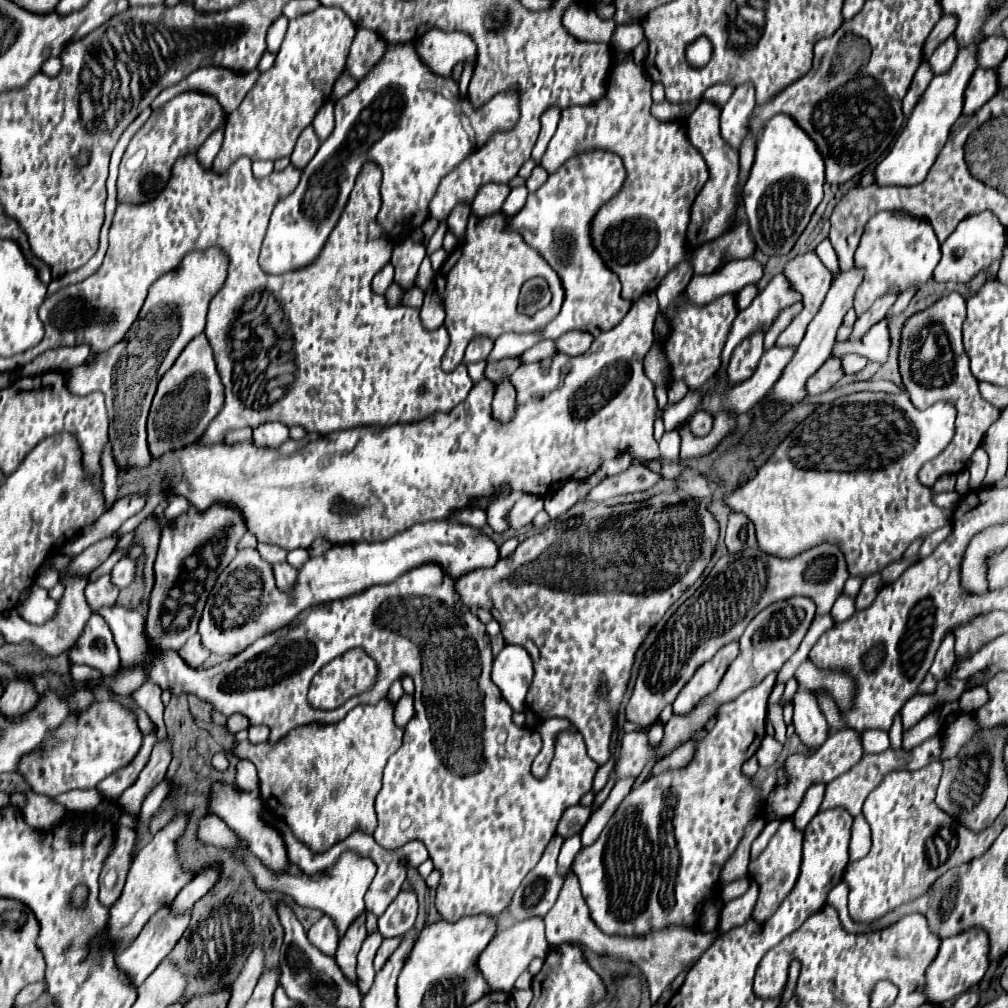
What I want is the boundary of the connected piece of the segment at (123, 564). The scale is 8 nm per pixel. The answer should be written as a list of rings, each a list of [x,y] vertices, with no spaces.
[[[122,558],[114,570],[112,570],[112,580],[118,584],[118,588],[126,588],[136,576],[136,560],[132,558]]]

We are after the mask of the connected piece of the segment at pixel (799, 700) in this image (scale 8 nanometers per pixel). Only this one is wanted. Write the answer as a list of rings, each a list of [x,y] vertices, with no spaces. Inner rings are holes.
[[[800,688],[794,694],[794,730],[810,748],[820,748],[828,738],[828,722],[818,706],[814,692]]]

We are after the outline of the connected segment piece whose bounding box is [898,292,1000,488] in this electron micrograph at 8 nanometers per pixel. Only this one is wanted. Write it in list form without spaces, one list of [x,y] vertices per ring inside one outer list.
[[[958,292],[944,294],[936,304],[932,304],[926,310],[920,310],[912,314],[904,324],[906,332],[910,332],[910,344],[900,342],[898,350],[898,368],[902,376],[902,384],[910,394],[912,404],[918,410],[924,410],[926,406],[938,402],[938,400],[952,400],[958,418],[956,418],[956,432],[950,444],[936,456],[934,460],[926,462],[920,472],[918,480],[928,486],[933,487],[938,478],[944,474],[953,472],[953,469],[960,470],[967,463],[973,452],[980,446],[982,436],[990,428],[992,422],[1000,416],[1000,410],[982,400],[978,392],[978,380],[970,376],[970,362],[966,360],[966,352],[962,348],[962,324],[966,316],[966,302]]]

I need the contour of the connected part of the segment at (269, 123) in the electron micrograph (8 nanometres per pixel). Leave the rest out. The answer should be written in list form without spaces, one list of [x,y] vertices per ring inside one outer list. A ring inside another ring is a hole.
[[[316,8],[310,14],[290,20],[274,66],[260,74],[258,84],[248,92],[242,108],[234,116],[228,116],[224,144],[214,160],[214,170],[224,172],[240,156],[272,162],[290,156],[296,138],[312,124],[316,112],[332,94],[334,82],[342,76],[354,36],[356,28],[340,8]]]

